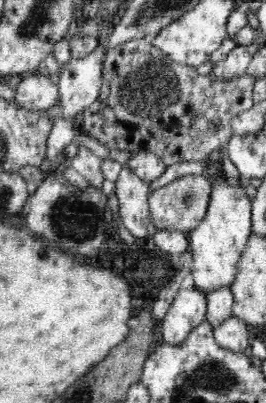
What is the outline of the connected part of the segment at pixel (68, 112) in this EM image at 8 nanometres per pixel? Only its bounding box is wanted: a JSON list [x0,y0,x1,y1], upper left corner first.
[44,44,106,125]

